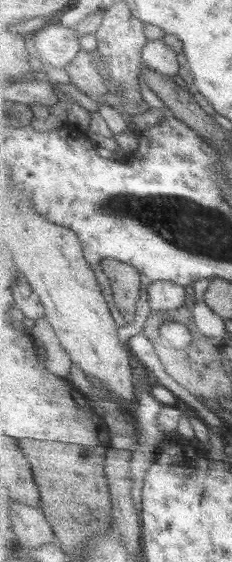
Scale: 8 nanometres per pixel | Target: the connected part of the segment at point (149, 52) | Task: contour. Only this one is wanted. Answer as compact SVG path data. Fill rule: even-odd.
M164 40L150 41L144 51L144 66L148 66L161 75L171 78L181 73L179 54L172 49Z

